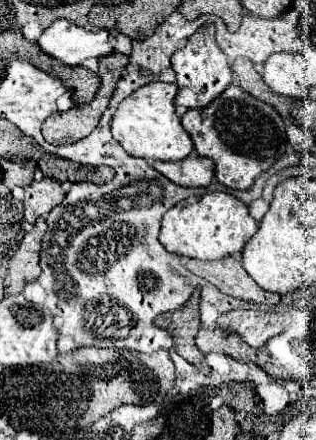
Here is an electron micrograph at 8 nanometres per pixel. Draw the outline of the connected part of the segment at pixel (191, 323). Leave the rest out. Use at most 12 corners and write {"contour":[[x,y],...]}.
{"contour":[[199,291],[179,311],[159,315],[157,327],[169,331],[177,353],[209,375],[205,355],[195,345]]}

